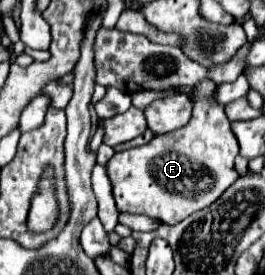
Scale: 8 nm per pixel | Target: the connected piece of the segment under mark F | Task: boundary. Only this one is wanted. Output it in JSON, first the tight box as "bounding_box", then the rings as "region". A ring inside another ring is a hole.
{"bounding_box":[106,80,238,224],"region":[[[202,80],[200,84],[196,84],[196,102],[192,118],[184,128],[156,136],[150,144],[116,152],[108,160],[106,168],[112,180],[112,194],[120,212],[146,214],[164,224],[178,224],[196,210],[202,210],[216,202],[224,194],[224,190],[238,180],[238,172],[234,170],[234,158],[238,156],[238,140],[230,128],[230,122],[226,120],[224,108],[212,98],[214,88],[216,84],[210,80]]]}

